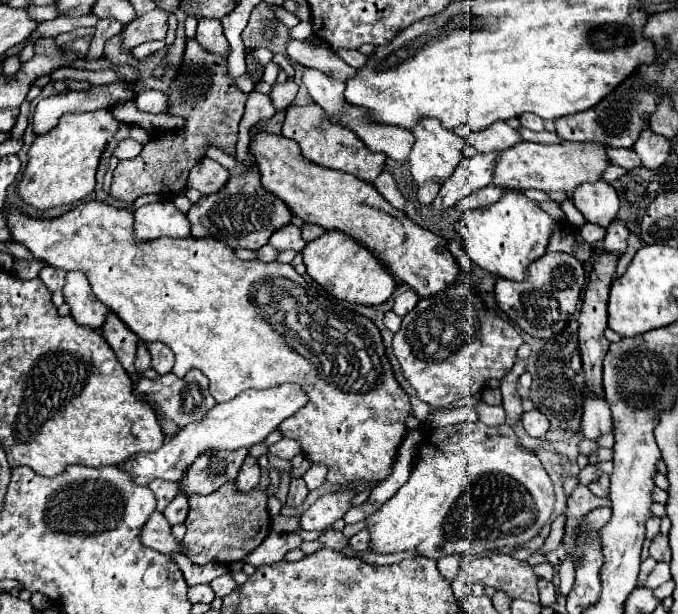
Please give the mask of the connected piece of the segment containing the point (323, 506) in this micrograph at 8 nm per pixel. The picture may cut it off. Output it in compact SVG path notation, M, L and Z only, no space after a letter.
M341 490L341 492L321 496L301 516L301 528L303 530L319 530L319 532L327 530L335 520L345 516L345 512L351 508L353 496L355 496L355 490Z

